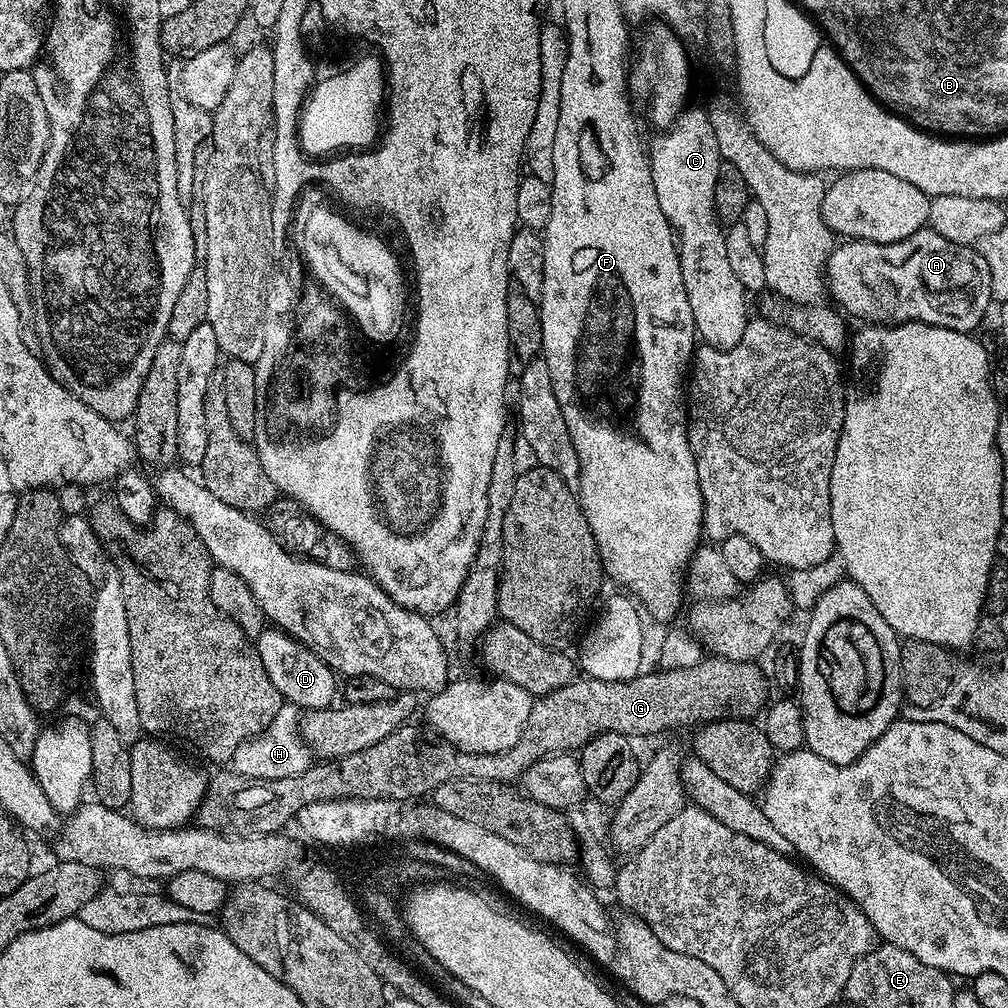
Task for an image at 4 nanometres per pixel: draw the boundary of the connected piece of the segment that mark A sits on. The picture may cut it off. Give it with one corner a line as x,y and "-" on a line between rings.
923,227
902,242
879,244
865,240
849,240
837,243
832,249
828,265
824,268
826,292
837,300
835,303
849,317
857,316
860,322
873,324
929,324
955,332
971,333
988,312
988,303
993,303
990,270
986,258
975,248
966,244
955,244
930,227

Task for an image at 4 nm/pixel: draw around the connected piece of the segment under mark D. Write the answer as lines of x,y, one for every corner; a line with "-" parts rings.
276,626
265,627
254,643
262,666
266,666
266,674
270,674
270,682
274,682
284,701
301,710
333,707
332,699
338,696
338,676
319,654

